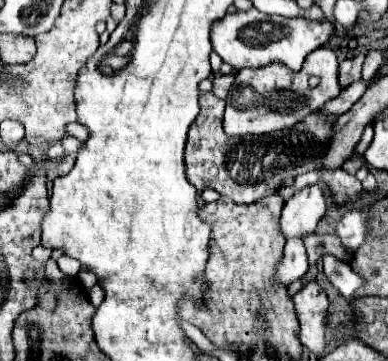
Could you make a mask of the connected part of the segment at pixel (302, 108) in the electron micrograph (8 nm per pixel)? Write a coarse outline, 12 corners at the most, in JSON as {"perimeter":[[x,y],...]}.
{"perimeter":[[321,46],[299,72],[239,70],[225,134],[263,136],[297,124],[341,92]]}

